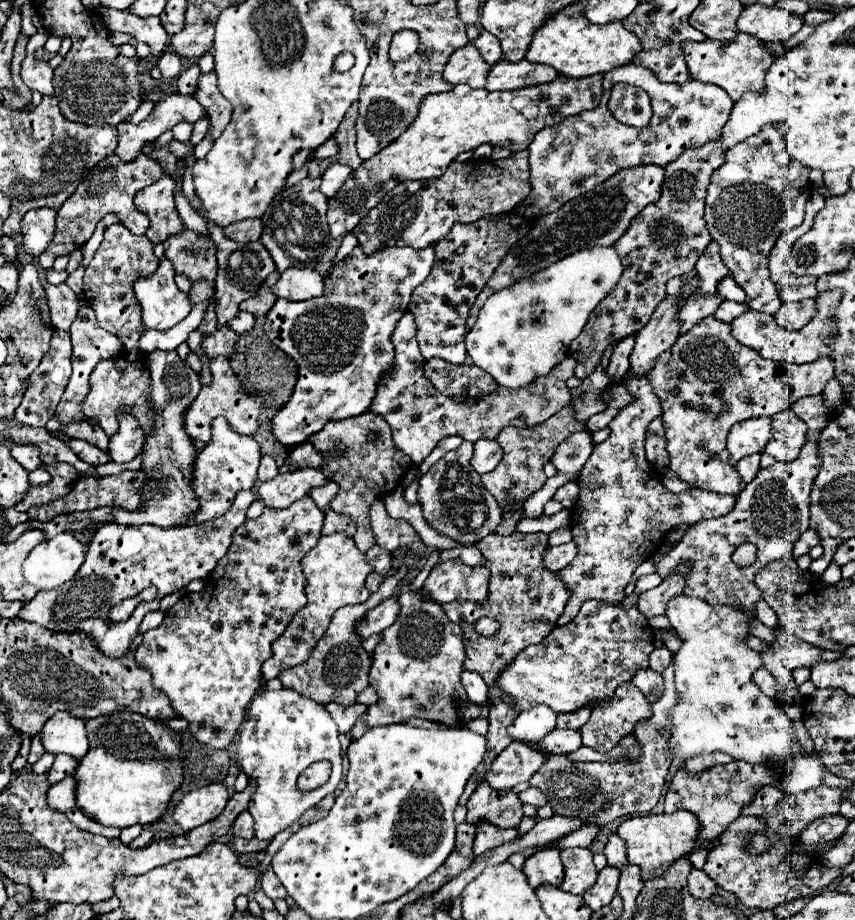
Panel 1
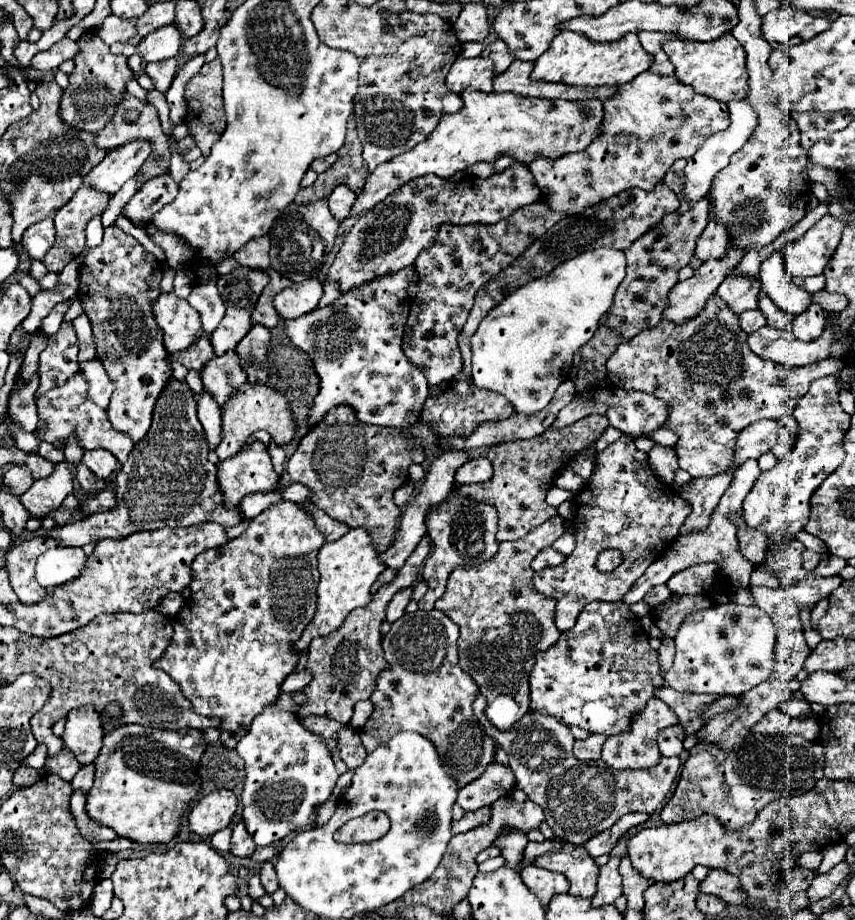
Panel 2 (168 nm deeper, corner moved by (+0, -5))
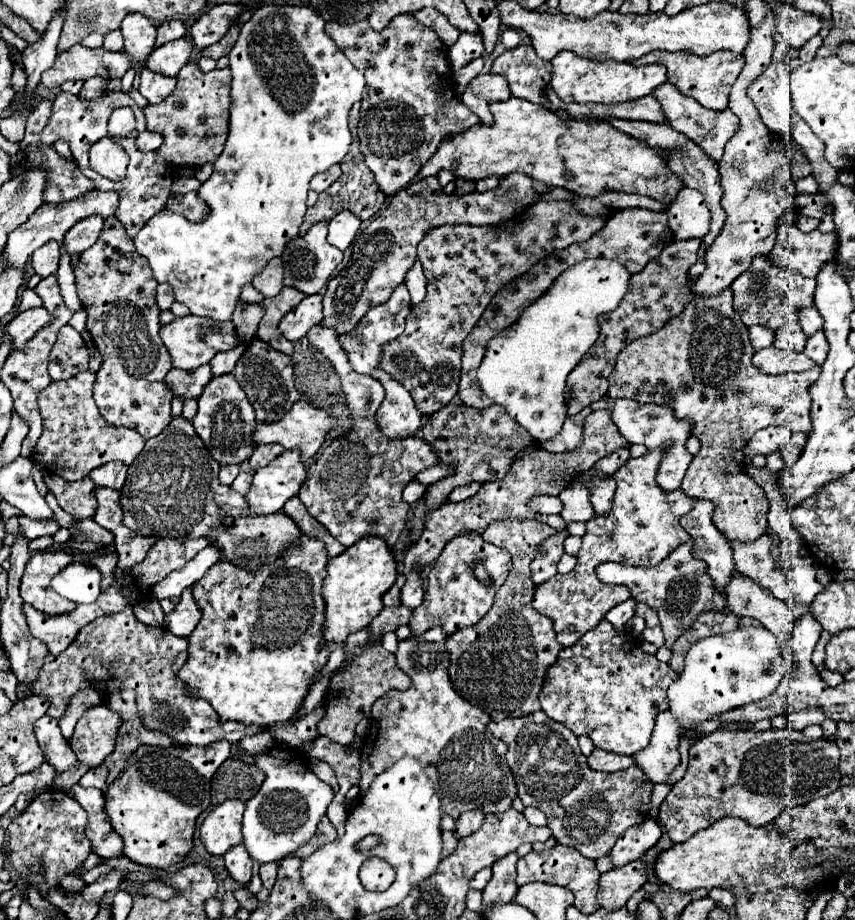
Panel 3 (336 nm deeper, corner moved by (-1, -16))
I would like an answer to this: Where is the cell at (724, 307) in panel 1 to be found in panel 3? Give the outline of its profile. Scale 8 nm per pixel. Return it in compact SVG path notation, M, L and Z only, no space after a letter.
M750 326L748 332L750 332L750 342L752 342L754 350L758 350L758 348L766 348L766 346L770 346L772 340L774 340L774 332L772 332L770 328Z

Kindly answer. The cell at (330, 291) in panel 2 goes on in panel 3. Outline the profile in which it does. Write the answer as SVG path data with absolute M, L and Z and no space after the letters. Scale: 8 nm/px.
M316 324L310 328L306 338L324 356L328 356L338 374L342 392L346 396L346 410L352 416L352 430L320 448L318 456L314 456L312 464L306 470L306 480L300 488L298 498L308 508L310 516L324 524L326 530L330 530L332 536L340 540L340 544L352 546L366 536L378 536L392 550L410 510L410 506L402 500L402 490L408 482L414 480L418 472L432 468L438 458L434 450L418 436L410 436L406 440L390 440L378 430L374 424L374 412L384 400L384 388L378 384L378 380L360 376L350 368L346 354L336 340L338 334L334 328Z

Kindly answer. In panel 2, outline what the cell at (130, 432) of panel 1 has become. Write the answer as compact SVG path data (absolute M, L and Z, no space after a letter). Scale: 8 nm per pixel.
M109 225L105 229L101 245L85 253L79 269L77 299L91 321L97 359L103 363L115 385L107 415L111 425L129 433L133 441L139 441L149 431L157 397L171 377L163 333L153 315L153 303L161 293L161 279L161 263L117 225Z

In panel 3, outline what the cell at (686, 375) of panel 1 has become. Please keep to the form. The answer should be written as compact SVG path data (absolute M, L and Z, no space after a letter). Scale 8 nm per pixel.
M724 290L720 296L694 298L686 304L684 312L672 318L660 332L630 342L616 360L616 368L608 377L607 395L612 398L632 398L638 402L654 402L670 406L680 420L692 424L692 436L700 440L700 450L694 454L682 490L692 498L706 498L714 502L716 512L712 516L714 526L728 536L728 540L754 542L768 530L766 514L768 500L762 488L746 476L742 448L754 436L756 430L766 426L784 426L790 432L810 432L810 394L808 388L820 374L820 368L812 368L800 374L764 374L752 364L754 348L748 340L748 328L732 308L732 290Z

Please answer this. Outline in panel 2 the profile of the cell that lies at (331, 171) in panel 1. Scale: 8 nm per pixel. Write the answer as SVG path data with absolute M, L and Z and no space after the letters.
M339 185L329 195L329 211L339 223L343 223L349 217L353 203L355 203L355 193L351 193L351 189L347 189L345 185Z

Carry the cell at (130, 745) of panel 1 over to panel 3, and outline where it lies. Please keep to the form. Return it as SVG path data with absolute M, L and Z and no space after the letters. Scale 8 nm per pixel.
M230 742L210 746L158 748L142 744L126 760L126 768L104 792L106 816L124 840L124 856L132 862L168 868L180 862L192 848L196 818L210 804L210 780L216 768L230 756Z

